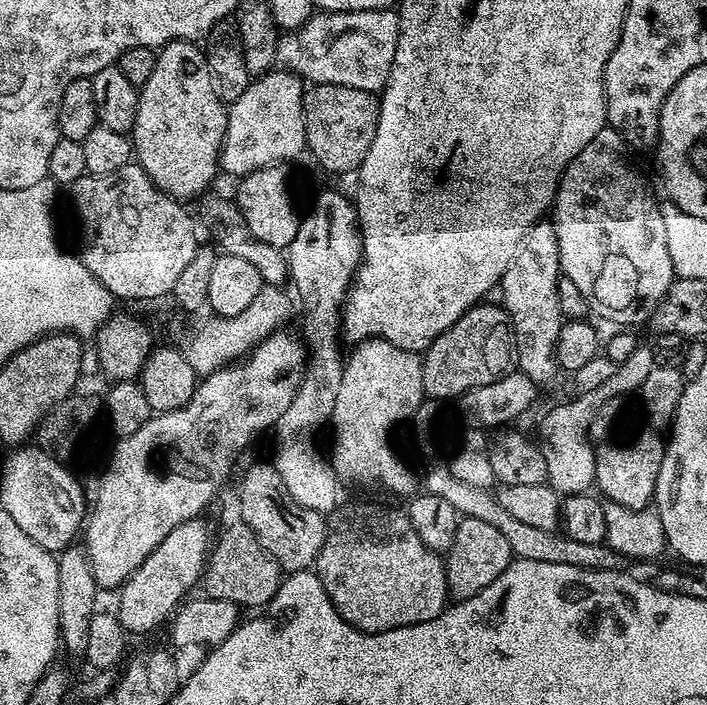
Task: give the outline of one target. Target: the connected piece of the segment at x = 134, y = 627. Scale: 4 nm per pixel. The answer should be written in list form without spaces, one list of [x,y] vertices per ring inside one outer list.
[[[197,518],[188,520],[182,526],[174,526],[174,530],[170,530],[170,534],[166,534],[166,538],[162,538],[162,542],[154,546],[146,562],[142,562],[142,566],[138,566],[138,570],[134,570],[134,574],[124,581],[118,592],[120,605],[115,605],[114,611],[116,617],[122,622],[125,632],[135,634],[135,632],[154,631],[164,619],[165,623],[176,612],[185,597],[189,595],[187,592],[195,584],[197,587],[201,583],[204,566],[210,555],[210,536],[208,540],[208,528],[202,521],[203,519]]]

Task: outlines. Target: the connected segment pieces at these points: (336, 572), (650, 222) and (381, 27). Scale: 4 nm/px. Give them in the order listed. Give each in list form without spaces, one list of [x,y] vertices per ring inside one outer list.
[[[341,503],[326,520],[324,545],[318,554],[314,571],[319,576],[330,602],[338,614],[359,632],[385,632],[430,618],[438,618],[449,607],[448,569],[441,553],[431,552],[418,538],[407,511],[383,508],[380,504]]]
[[[611,126],[598,130],[598,134],[594,134],[594,138],[590,138],[590,143],[583,148],[582,154],[570,162],[560,177],[560,189],[554,201],[554,223],[561,273],[574,282],[582,294],[586,294],[589,309],[616,324],[640,324],[643,320],[651,321],[671,292],[677,274],[674,262],[670,262],[660,204],[648,193],[639,174],[628,165],[627,154],[624,139]]]
[[[384,8],[383,11],[379,12],[378,10],[360,10],[358,12],[321,12],[317,11],[313,16],[311,16],[310,19],[307,20],[307,22],[300,28],[297,28],[295,30],[288,30],[283,33],[277,39],[276,42],[276,64],[279,65],[281,69],[287,70],[289,72],[296,73],[297,76],[300,77],[301,80],[307,82],[309,85],[313,84],[337,84],[338,86],[354,86],[358,90],[366,90],[367,92],[373,93],[373,94],[380,94],[383,93],[384,87],[388,85],[388,79],[390,78],[390,70],[394,66],[394,50],[398,50],[398,34],[400,33],[400,13],[399,11],[390,9],[390,8]]]

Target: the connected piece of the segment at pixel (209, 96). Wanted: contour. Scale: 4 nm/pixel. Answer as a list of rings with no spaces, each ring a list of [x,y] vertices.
[[[169,40],[159,49],[150,82],[139,89],[138,114],[130,133],[135,159],[148,177],[168,196],[181,202],[199,197],[218,173],[228,114],[226,105],[210,86],[210,70],[203,51],[191,40]]]

